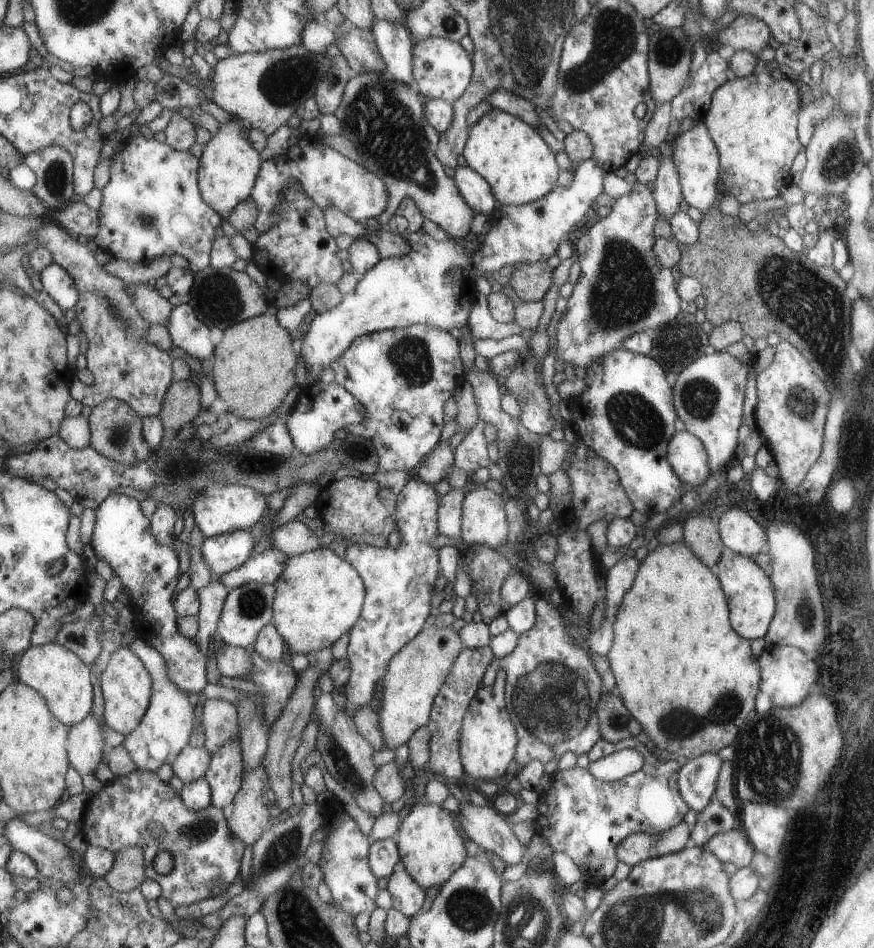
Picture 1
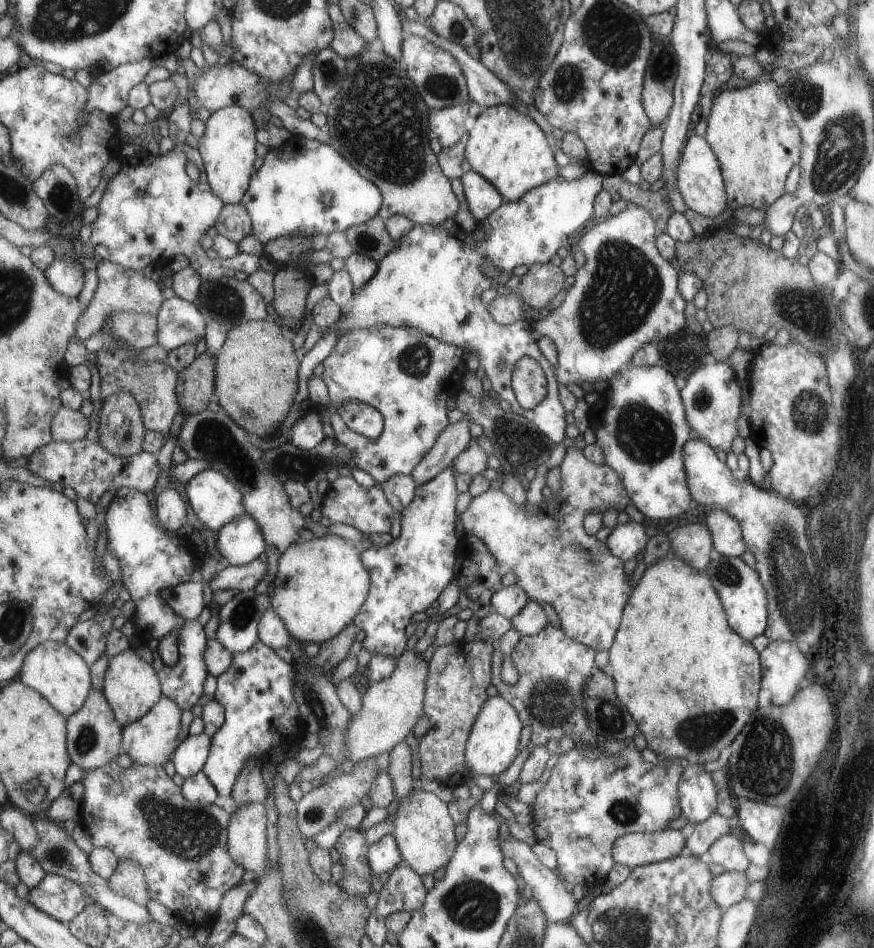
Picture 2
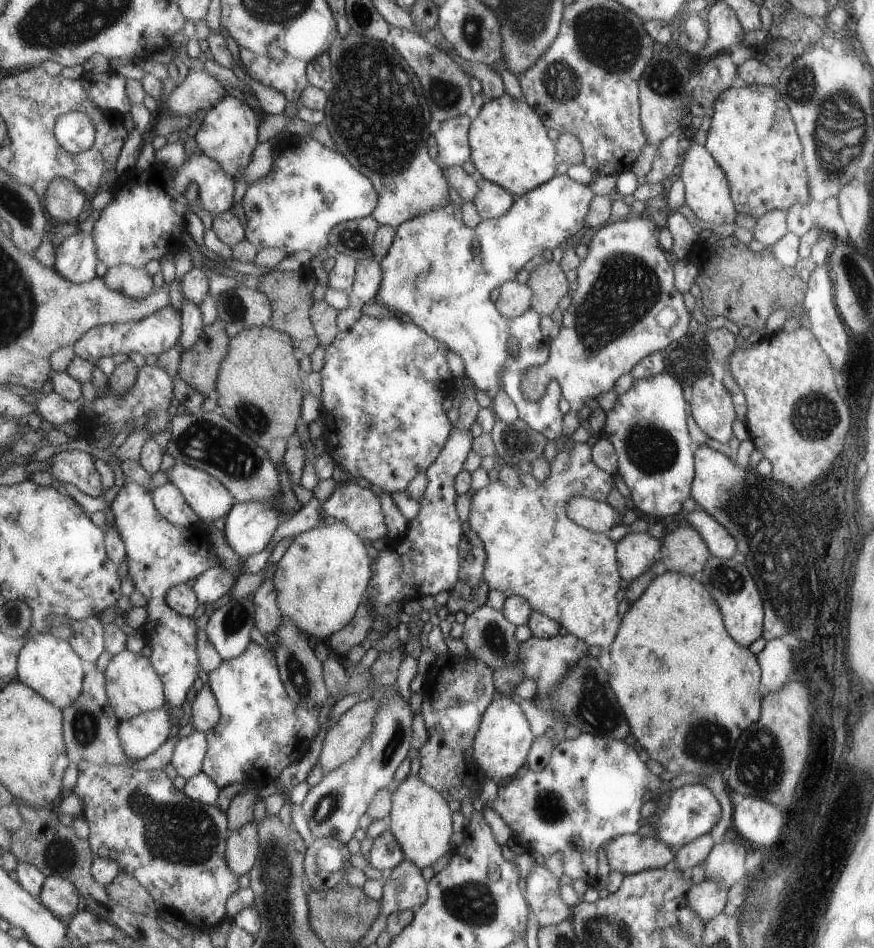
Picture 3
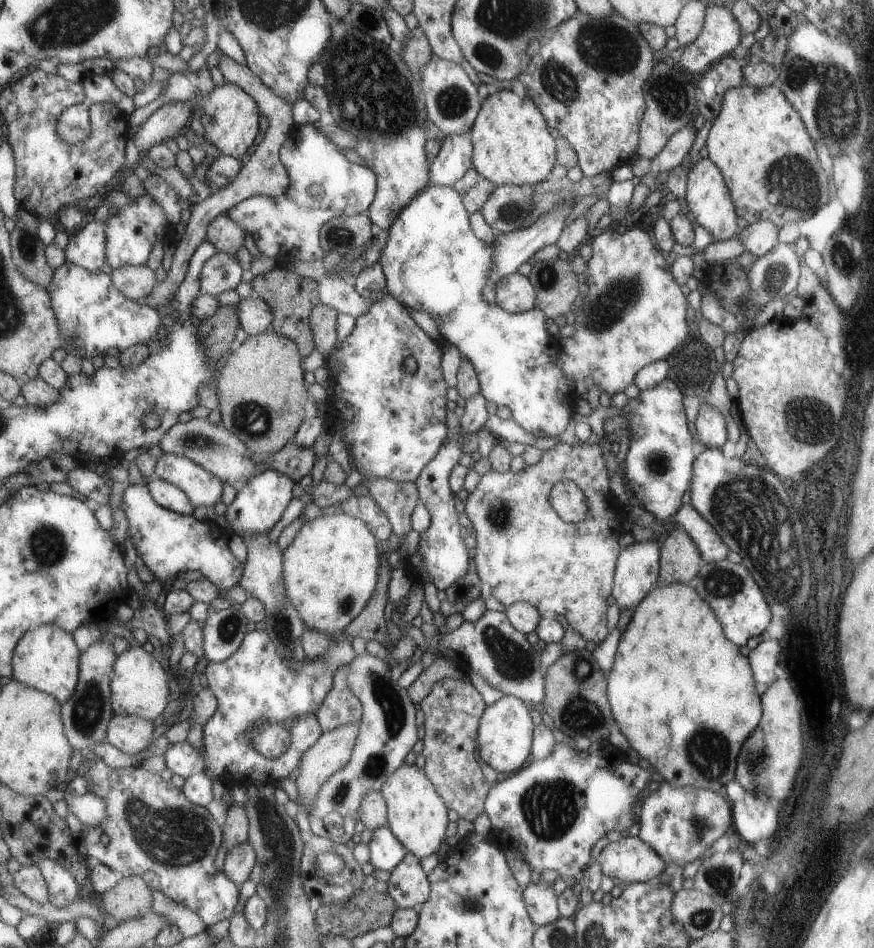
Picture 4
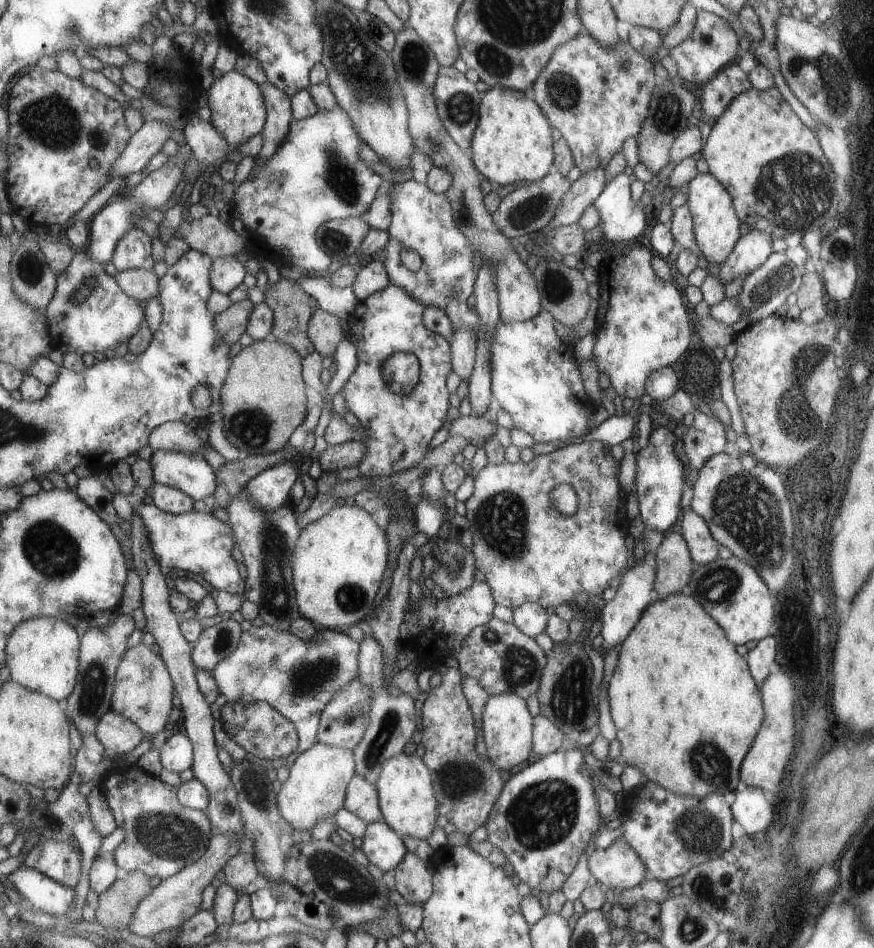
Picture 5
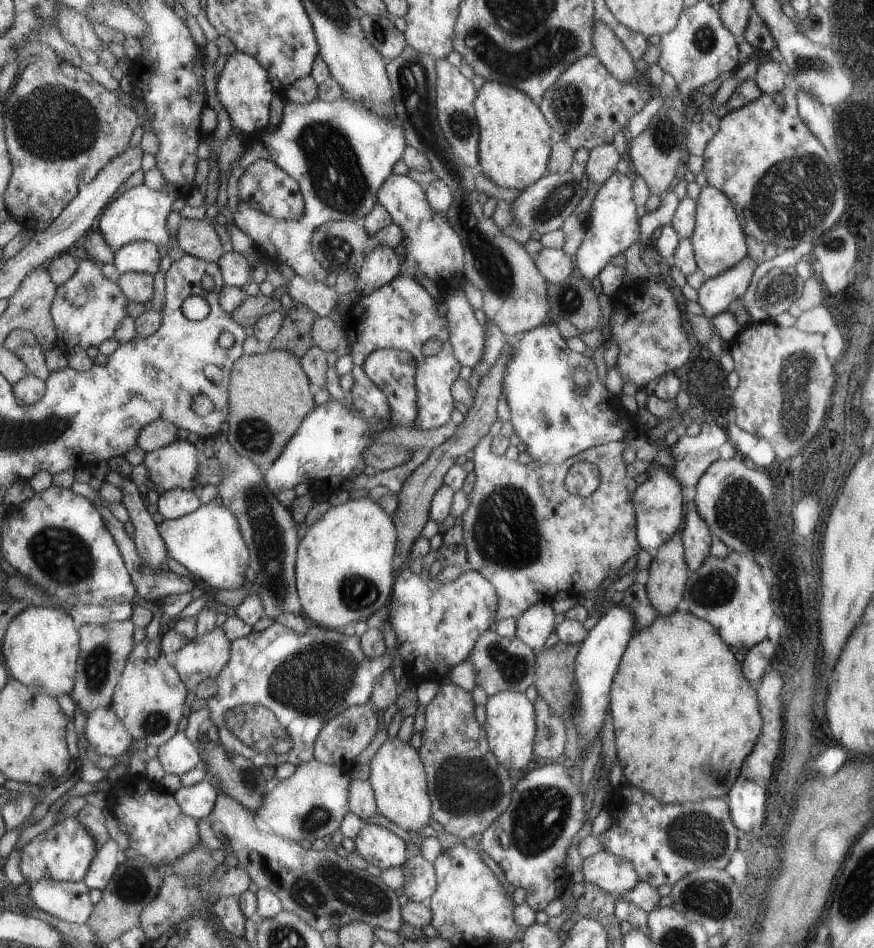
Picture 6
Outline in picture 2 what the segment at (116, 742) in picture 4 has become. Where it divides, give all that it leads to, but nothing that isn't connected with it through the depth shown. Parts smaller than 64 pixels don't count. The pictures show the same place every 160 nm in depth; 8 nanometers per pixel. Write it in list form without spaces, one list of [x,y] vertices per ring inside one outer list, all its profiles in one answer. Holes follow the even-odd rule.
[[[163,694],[160,701],[143,718],[124,727],[120,744],[135,763],[152,767],[165,766],[175,754],[182,740],[182,716],[184,711],[172,698]]]

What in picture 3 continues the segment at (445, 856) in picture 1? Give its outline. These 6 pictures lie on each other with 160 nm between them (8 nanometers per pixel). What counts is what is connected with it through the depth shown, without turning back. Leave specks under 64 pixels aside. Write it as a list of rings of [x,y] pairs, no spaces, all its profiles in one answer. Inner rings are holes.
[[[419,773],[407,776],[392,792],[392,811],[390,812],[392,833],[401,843],[407,859],[411,859],[422,869],[431,867],[441,856],[453,852],[451,836],[453,836],[453,812],[448,800],[425,782]]]

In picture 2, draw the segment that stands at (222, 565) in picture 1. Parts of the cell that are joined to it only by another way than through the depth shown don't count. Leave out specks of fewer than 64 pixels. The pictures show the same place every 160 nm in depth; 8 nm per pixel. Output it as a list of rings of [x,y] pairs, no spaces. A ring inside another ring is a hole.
[[[249,512],[217,532],[218,552],[231,565],[246,565],[265,554],[264,530]]]

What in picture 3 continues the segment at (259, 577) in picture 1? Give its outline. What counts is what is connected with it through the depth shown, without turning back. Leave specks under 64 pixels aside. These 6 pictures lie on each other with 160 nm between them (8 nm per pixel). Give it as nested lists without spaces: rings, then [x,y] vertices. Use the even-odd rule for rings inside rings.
[[[215,565],[197,578],[193,588],[202,603],[210,604],[227,594],[236,578],[223,565]]]

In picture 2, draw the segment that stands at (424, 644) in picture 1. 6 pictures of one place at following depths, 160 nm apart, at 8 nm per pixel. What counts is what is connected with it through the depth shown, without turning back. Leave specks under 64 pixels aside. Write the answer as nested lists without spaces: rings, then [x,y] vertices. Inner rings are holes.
[[[413,649],[397,658],[390,676],[373,682],[364,694],[362,711],[352,718],[348,730],[348,758],[355,764],[361,760],[391,752],[397,744],[405,741],[409,732],[425,714],[424,700],[428,689],[429,662]]]

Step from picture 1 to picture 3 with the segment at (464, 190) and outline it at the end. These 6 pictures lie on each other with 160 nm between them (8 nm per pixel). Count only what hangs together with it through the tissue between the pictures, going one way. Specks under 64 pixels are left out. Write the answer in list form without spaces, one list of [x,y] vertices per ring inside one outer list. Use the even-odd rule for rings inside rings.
[[[487,179],[478,182],[478,193],[474,203],[483,219],[497,218],[508,213],[517,197],[511,194],[504,186],[499,186]]]

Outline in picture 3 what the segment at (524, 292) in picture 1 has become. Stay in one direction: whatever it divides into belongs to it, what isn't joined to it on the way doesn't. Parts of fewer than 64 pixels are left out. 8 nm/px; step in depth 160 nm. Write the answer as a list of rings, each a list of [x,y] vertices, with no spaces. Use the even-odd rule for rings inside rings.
[[[543,261],[528,273],[526,285],[531,289],[530,308],[538,315],[549,316],[572,285],[565,279],[556,261]]]

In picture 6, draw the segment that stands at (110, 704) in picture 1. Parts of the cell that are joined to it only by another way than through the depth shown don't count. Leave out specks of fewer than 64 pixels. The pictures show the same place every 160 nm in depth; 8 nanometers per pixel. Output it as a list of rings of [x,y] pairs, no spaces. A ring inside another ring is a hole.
[[[144,638],[136,648],[133,649],[128,658],[124,673],[116,688],[116,694],[112,702],[112,709],[121,717],[121,720],[128,726],[129,732],[137,740],[145,740],[148,744],[159,748],[169,739],[175,736],[175,733],[183,729],[183,706],[189,703],[189,688],[181,678],[173,662],[173,658],[163,654],[161,650],[161,638]]]

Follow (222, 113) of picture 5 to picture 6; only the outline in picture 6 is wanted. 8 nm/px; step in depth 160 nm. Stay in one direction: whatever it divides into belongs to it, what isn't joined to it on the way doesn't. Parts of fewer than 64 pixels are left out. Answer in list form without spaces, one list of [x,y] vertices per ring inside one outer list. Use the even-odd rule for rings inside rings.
[[[239,51],[227,58],[218,80],[218,95],[229,111],[235,131],[246,136],[269,128],[272,100],[277,91],[271,84],[270,72],[253,55]]]

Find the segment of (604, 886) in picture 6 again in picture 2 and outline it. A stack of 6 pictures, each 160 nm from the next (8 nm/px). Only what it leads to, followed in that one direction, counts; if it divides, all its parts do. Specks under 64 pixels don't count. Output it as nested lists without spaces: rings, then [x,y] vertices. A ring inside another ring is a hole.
[[[663,829],[652,833],[629,833],[617,837],[612,846],[615,863],[635,868],[664,861],[685,852],[685,838],[679,829]]]

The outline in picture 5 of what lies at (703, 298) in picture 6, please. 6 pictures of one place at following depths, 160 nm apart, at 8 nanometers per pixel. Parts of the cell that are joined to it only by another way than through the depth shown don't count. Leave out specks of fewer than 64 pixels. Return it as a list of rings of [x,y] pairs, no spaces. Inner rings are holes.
[[[749,229],[746,234],[740,236],[728,257],[717,266],[719,273],[717,275],[715,272],[715,277],[723,285],[738,275],[745,276],[757,268],[772,252],[771,240],[766,232]]]

